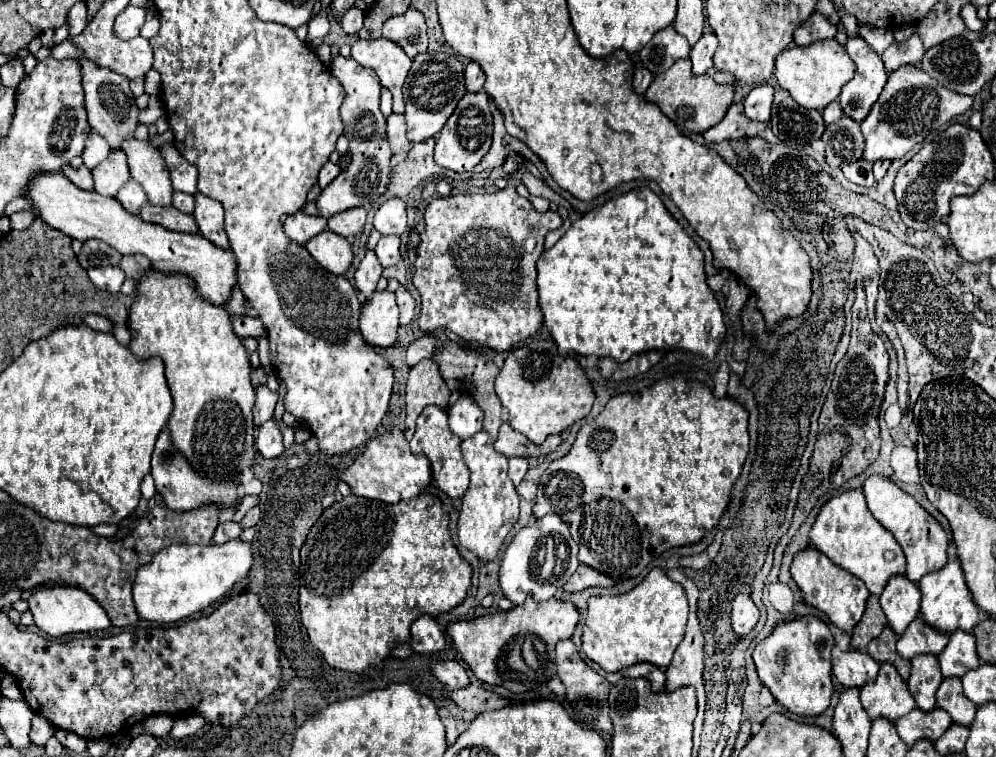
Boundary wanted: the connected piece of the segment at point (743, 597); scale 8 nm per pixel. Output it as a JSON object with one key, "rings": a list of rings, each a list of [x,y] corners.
{"rings":[[[748,592],[736,594],[736,598],[732,600],[732,628],[734,628],[734,632],[740,638],[746,636],[756,626],[758,618],[760,618],[760,610],[752,602],[750,594]]]}

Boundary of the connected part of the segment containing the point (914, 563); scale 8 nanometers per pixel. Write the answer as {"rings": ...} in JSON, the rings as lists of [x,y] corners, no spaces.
{"rings":[[[870,476],[864,482],[864,494],[868,500],[868,508],[874,514],[874,518],[896,538],[896,542],[902,546],[904,556],[908,560],[906,576],[914,584],[920,582],[920,578],[928,572],[936,572],[946,564],[946,550],[948,550],[948,536],[942,530],[942,526],[904,490],[900,490],[890,478],[884,476]]]}

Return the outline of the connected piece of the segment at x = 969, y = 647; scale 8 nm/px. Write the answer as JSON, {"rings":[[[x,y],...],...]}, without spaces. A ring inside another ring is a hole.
{"rings":[[[952,632],[948,646],[938,656],[942,666],[942,676],[962,678],[968,670],[976,670],[980,660],[976,656],[974,636],[968,632]]]}

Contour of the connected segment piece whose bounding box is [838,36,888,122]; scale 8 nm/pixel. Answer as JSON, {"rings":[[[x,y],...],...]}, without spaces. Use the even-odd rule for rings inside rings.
{"rings":[[[848,36],[844,48],[856,64],[856,76],[842,88],[838,100],[846,116],[862,122],[886,86],[888,74],[882,58],[860,36]]]}

